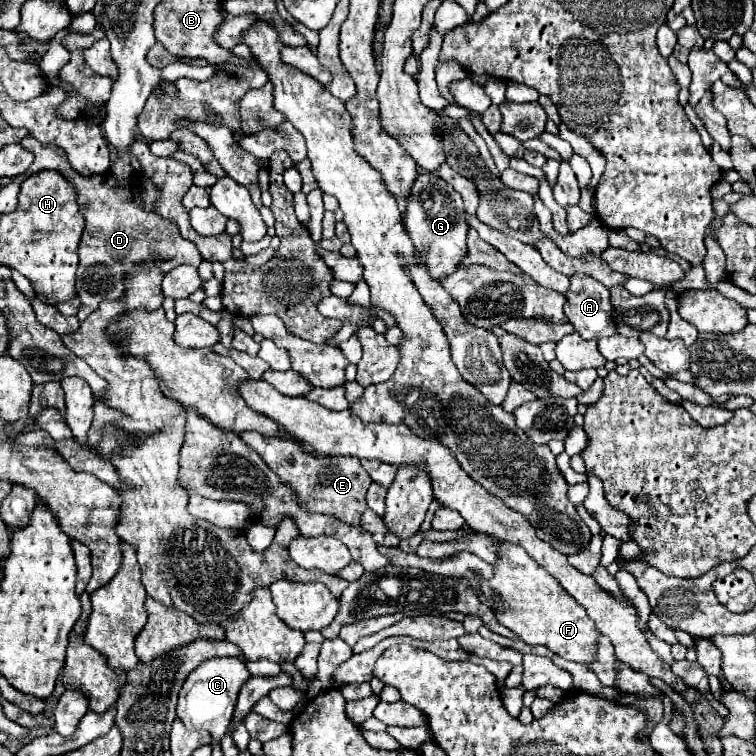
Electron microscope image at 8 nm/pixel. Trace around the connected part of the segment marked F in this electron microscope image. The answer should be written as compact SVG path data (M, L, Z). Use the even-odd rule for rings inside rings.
M500 542L498 560L492 564L494 576L484 580L480 576L480 592L484 598L494 600L494 614L502 626L516 632L526 644L542 644L564 660L590 664L596 658L596 640L600 632L588 618L586 610L550 576L524 548L512 542Z

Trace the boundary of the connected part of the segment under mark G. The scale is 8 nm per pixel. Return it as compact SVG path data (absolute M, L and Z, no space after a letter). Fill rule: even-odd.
M420 174L412 186L412 194L404 204L404 226L420 254L422 266L434 280L442 280L452 274L464 260L466 254L466 210L460 202L460 194L452 190L442 178L434 174Z

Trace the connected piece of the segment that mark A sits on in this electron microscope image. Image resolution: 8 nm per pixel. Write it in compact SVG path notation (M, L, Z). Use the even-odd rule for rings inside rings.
M586 274L572 276L566 298L564 314L584 340L618 334L612 320L610 292L598 280Z

